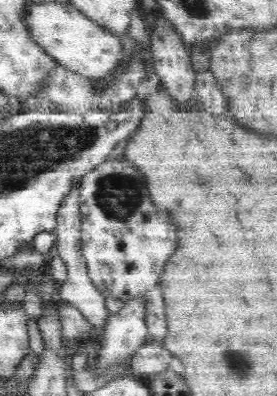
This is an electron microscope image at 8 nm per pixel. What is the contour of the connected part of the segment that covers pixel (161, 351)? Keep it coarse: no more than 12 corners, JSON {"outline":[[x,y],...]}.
{"outline":[[162,341],[143,344],[130,356],[130,374],[146,380],[170,368]]}

